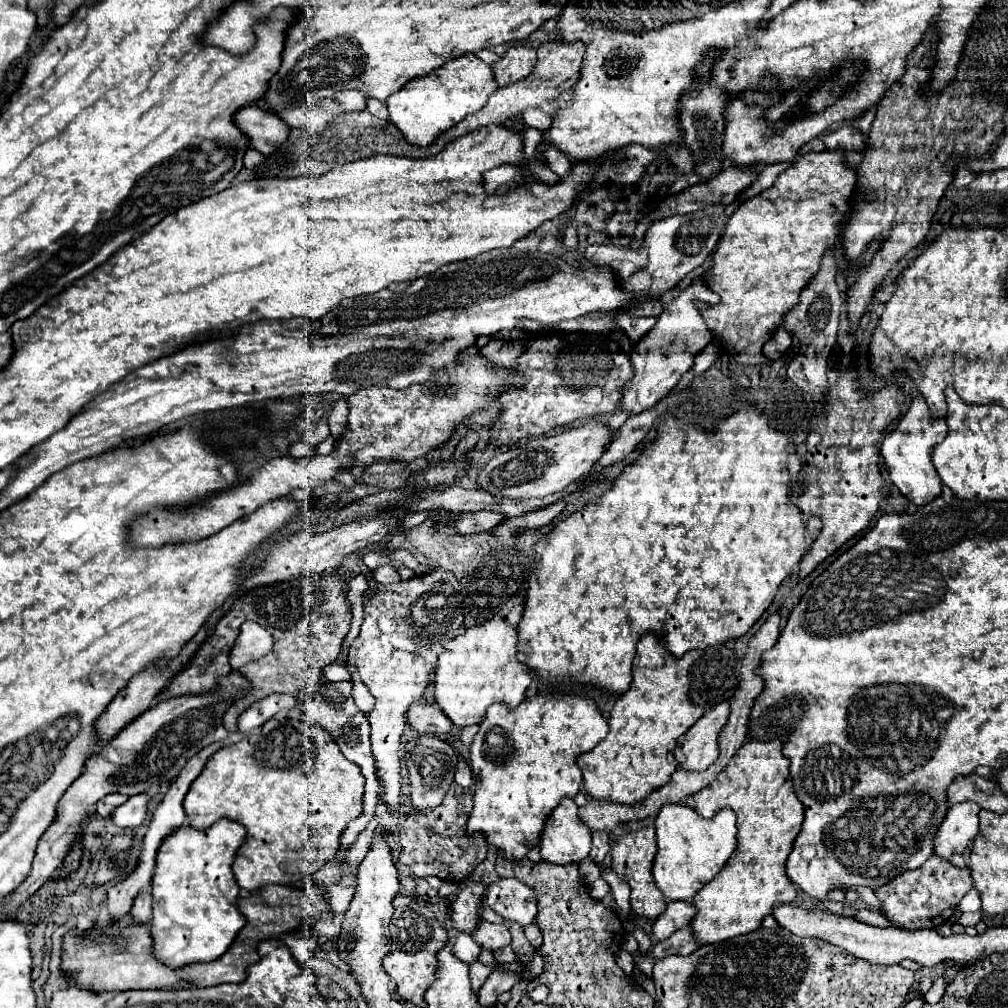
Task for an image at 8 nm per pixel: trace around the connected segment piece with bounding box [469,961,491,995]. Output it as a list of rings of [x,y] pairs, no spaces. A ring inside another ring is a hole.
[[[479,961],[471,963],[471,967],[469,967],[469,977],[471,977],[471,989],[473,989],[475,995],[479,993],[481,985],[483,985],[485,979],[489,977],[489,973],[491,973],[491,969],[487,969],[485,965],[481,965]]]

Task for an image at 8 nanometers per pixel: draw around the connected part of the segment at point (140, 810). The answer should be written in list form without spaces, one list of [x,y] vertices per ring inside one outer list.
[[[139,793],[129,797],[123,805],[119,805],[113,813],[113,821],[119,829],[137,829],[147,819],[147,805],[149,805],[149,793]]]

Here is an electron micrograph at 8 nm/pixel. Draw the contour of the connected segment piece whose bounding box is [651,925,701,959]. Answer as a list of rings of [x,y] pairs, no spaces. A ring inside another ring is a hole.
[[[687,925],[679,931],[675,931],[669,939],[653,945],[651,947],[651,957],[661,959],[661,957],[667,957],[667,955],[691,955],[693,951],[697,951],[697,947],[701,947],[701,943],[693,937],[691,927]]]

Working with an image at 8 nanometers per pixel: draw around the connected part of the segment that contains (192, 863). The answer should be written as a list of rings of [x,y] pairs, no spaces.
[[[219,819],[201,831],[181,827],[163,841],[157,853],[151,893],[153,955],[163,965],[179,969],[191,963],[215,961],[245,927],[247,921],[237,907],[239,885],[231,869],[241,843],[245,843],[245,827],[231,819]]]

